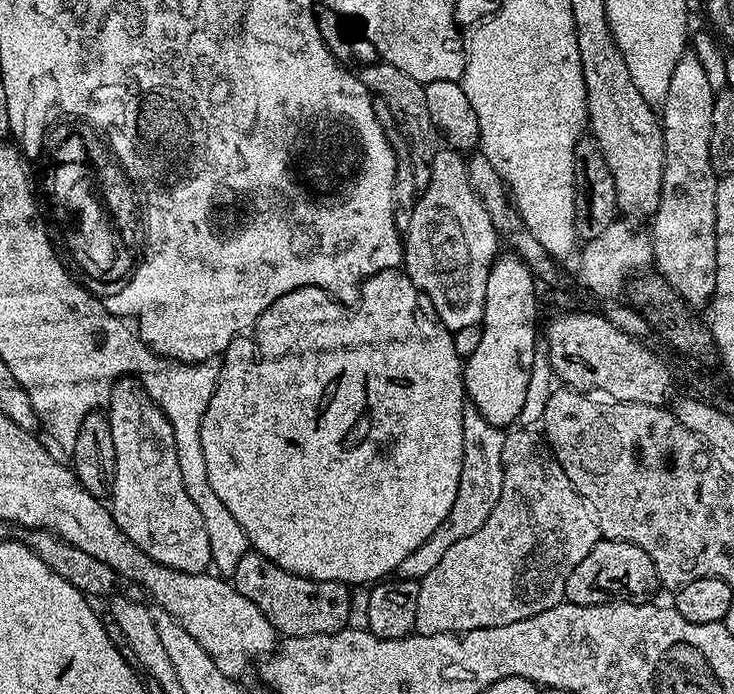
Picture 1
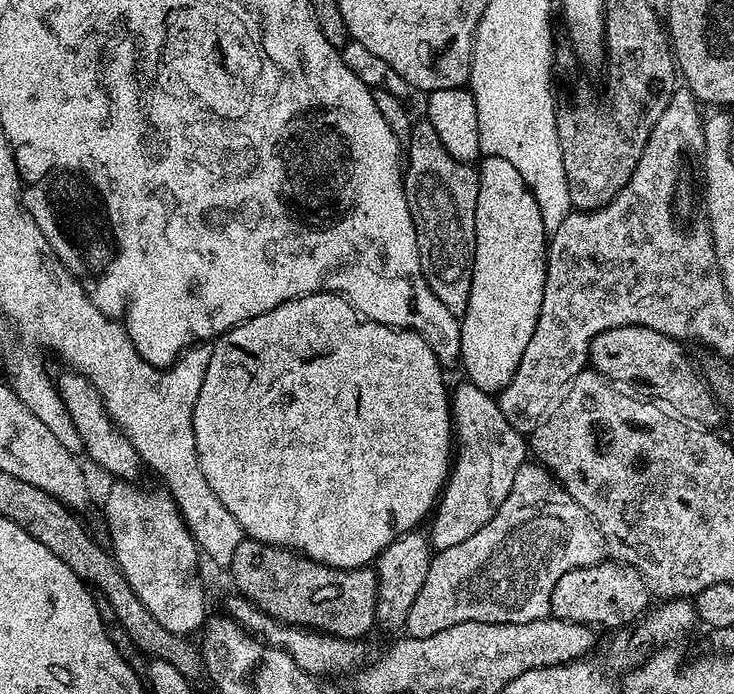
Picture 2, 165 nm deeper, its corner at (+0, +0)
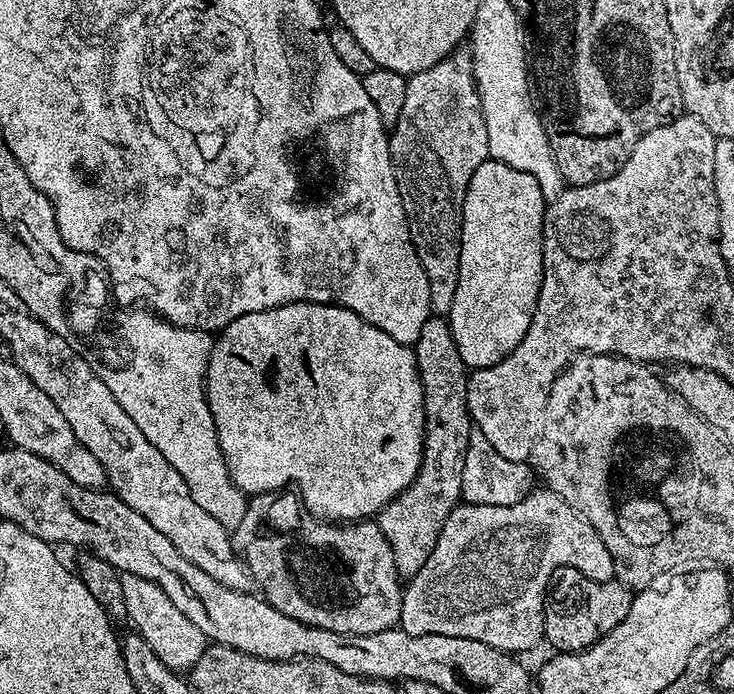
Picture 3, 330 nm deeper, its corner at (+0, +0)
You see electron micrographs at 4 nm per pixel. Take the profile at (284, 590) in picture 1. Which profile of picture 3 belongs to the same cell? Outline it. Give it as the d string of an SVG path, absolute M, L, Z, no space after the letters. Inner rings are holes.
M281 490L251 497L242 522L231 529L230 535L232 548L248 567L255 587L274 610L282 610L282 614L303 624L351 636L378 634L399 625L404 588L394 566L390 542L386 542L386 534L382 534L375 519L359 522L320 520L295 491Z

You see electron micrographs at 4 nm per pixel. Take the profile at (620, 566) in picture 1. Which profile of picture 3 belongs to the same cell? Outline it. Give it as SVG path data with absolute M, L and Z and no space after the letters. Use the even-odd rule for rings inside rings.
M577 568L554 570L544 597L544 640L552 643L557 653L581 652L626 618L632 598L629 588L615 579L598 582L586 578Z

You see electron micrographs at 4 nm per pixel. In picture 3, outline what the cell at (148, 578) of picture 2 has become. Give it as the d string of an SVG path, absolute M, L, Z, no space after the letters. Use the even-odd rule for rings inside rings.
M125 572L122 575L122 594L126 598L126 610L131 627L140 633L142 638L158 654L158 658L165 666L173 670L187 670L193 668L202 658L202 654L207 650L210 641L204 637L202 630L162 594L162 586L150 582L146 578L138 578L138 574Z

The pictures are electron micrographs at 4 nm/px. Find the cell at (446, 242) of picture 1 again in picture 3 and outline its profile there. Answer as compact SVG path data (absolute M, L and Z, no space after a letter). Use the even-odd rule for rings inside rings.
M461 46L451 52L442 62L407 77L406 99L397 124L390 128L388 145L390 162L394 166L394 178L398 182L398 194L402 198L408 229L418 262L426 270L426 282L430 282L430 306L437 316L447 317L454 306L454 290L458 290L458 262L462 242L462 206L466 198L466 186L474 178L474 170L489 159L486 138L486 118L482 114L480 95L473 78L472 53Z

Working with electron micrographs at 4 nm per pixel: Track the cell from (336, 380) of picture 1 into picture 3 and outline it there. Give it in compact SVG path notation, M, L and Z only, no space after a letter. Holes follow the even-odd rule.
M303 300L270 310L247 312L234 318L234 322L220 329L215 337L208 374L204 378L204 392L208 396L210 414L214 418L218 446L222 450L226 470L232 484L241 488L249 497L294 486L304 505L318 519L329 522L359 522L375 517L396 495L406 490L406 486L416 481L424 457L424 395L415 351L409 345L394 342L390 334L378 330L378 326L370 326L370 322L354 314L354 310L346 310L341 304L315 304Z

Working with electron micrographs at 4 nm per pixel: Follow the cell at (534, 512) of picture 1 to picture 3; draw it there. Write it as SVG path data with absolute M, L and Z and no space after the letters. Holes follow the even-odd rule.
M534 490L526 498L522 498L522 502L514 502L510 506L486 506L485 504L465 504L463 502L456 505L456 509L452 511L446 518L446 526L442 526L442 534L438 534L438 542L434 542L434 550L430 550L430 558L426 558L426 566L422 566L422 570L418 570L418 574L410 581L407 581L404 588L404 597L402 598L402 610L400 611L400 622L398 627L406 634L446 634L450 638L470 638L471 640L477 640L478 642L486 642L486 646L494 646L500 652L506 652L509 654L521 654L520 652L528 652L536 643L541 643L544 640L544 597L548 591L548 583L552 580L554 570L559 568L577 568L582 575L591 580L597 580L598 582L606 582L613 579L616 574L616 563L614 558L610 554L610 550L606 550L606 542L602 542L602 538L594 530L594 526L590 526L590 522L581 512L576 512L565 502L562 498L558 498L558 494L549 492L547 490Z

